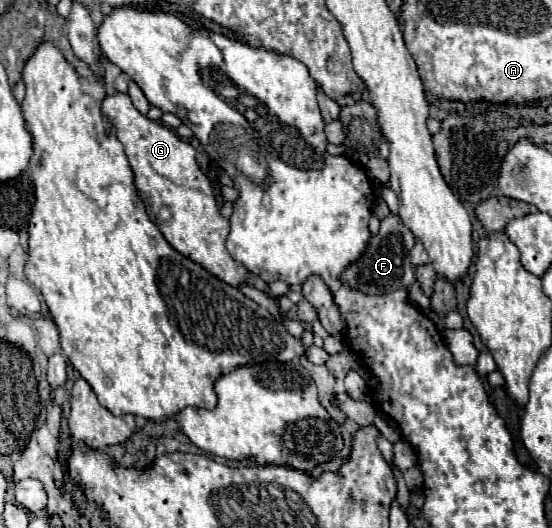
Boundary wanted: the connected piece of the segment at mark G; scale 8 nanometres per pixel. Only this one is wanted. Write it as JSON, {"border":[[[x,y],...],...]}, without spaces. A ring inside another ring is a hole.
{"border":[[[127,93],[107,95],[103,99],[103,115],[113,123],[115,135],[123,143],[133,171],[137,195],[143,201],[149,219],[159,227],[167,243],[227,285],[239,287],[247,283],[249,271],[239,265],[225,247],[229,221],[219,213],[213,187],[195,161],[195,149],[189,143],[181,141],[177,133],[165,125],[149,121],[145,115],[141,115],[133,107]],[[161,209],[167,209],[163,219]]]}

